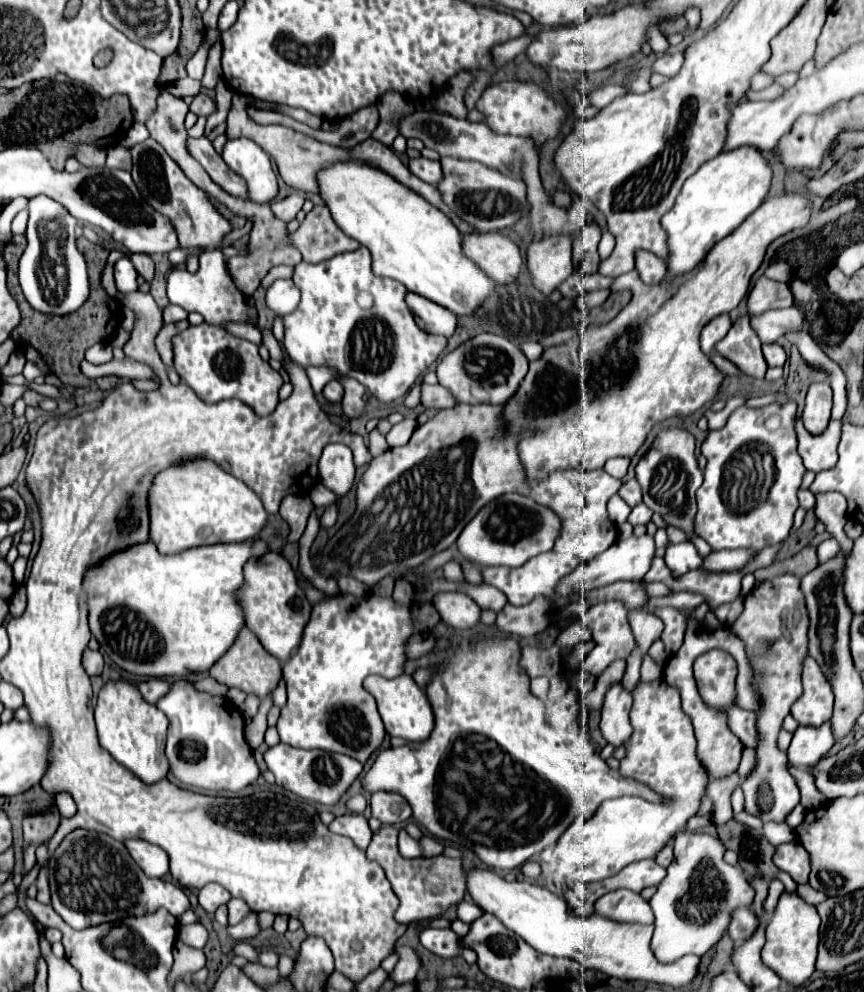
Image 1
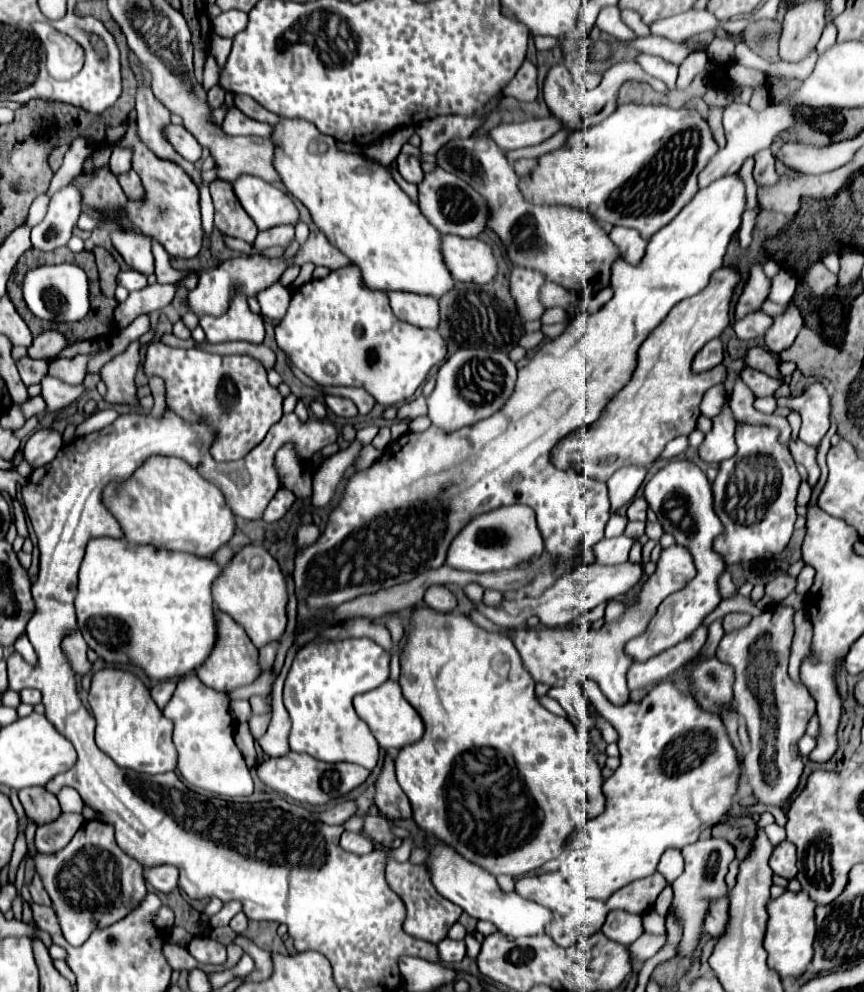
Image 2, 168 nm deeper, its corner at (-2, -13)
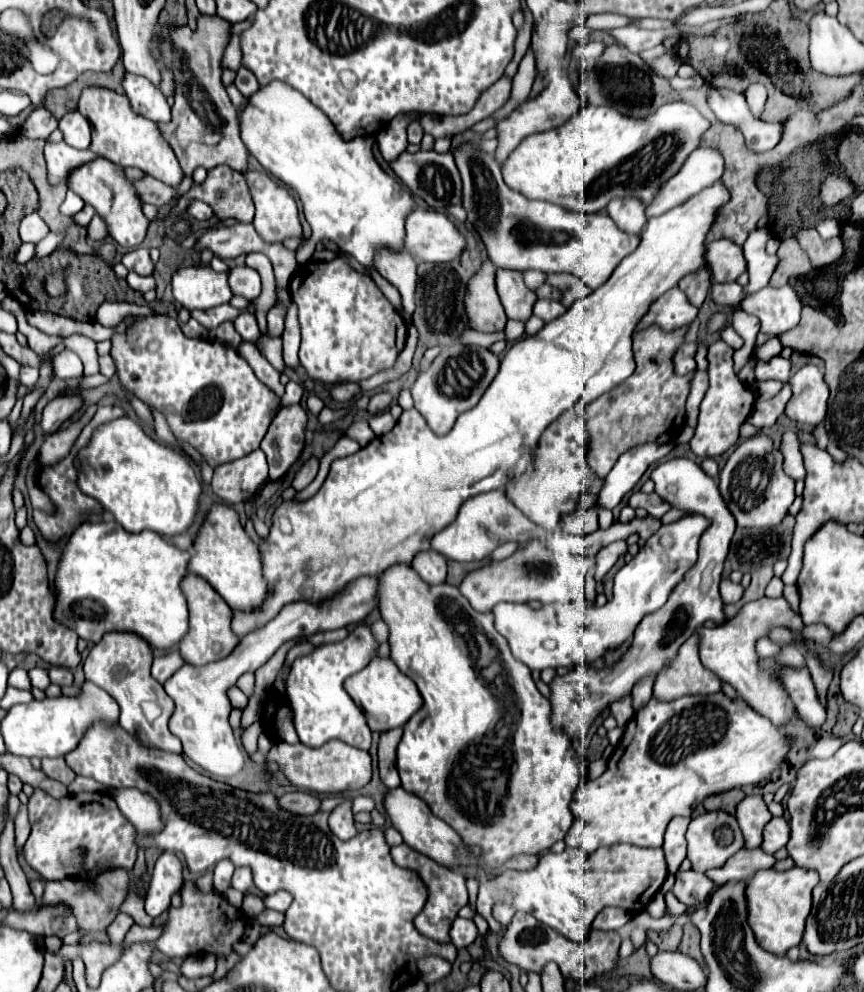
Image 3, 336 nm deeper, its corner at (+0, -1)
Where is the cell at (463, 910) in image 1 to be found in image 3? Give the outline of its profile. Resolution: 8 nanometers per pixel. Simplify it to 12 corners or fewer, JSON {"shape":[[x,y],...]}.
{"shape":[[663,849],[543,853],[479,885],[477,913],[517,907],[585,941],[609,905],[639,913],[667,875]]}

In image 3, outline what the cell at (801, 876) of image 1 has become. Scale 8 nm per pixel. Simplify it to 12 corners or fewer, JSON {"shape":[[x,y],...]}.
{"shape":[[773,817],[763,831],[763,851],[787,847],[791,829],[783,817]]}

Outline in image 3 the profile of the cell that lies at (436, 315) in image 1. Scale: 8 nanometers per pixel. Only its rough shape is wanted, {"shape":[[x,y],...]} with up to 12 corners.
{"shape":[[379,253],[377,271],[397,287],[402,309],[415,311],[417,261]]}

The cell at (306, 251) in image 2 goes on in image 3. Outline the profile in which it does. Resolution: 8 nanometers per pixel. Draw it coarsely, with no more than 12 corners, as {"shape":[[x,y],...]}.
{"shape":[[179,269],[173,297],[185,309],[229,303],[227,271]]}

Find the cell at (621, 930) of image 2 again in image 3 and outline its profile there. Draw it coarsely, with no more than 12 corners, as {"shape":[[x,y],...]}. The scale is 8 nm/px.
{"shape":[[607,907],[595,917],[593,929],[617,931],[629,919],[625,909]]}

